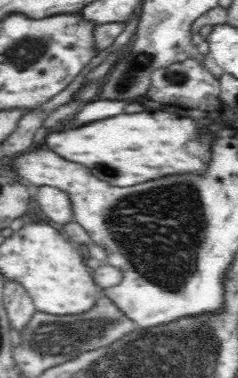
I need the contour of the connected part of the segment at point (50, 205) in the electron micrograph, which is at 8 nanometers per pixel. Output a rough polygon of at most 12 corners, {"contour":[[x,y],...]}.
{"contour":[[44,185],[35,200],[60,230],[74,221],[67,192]]}

